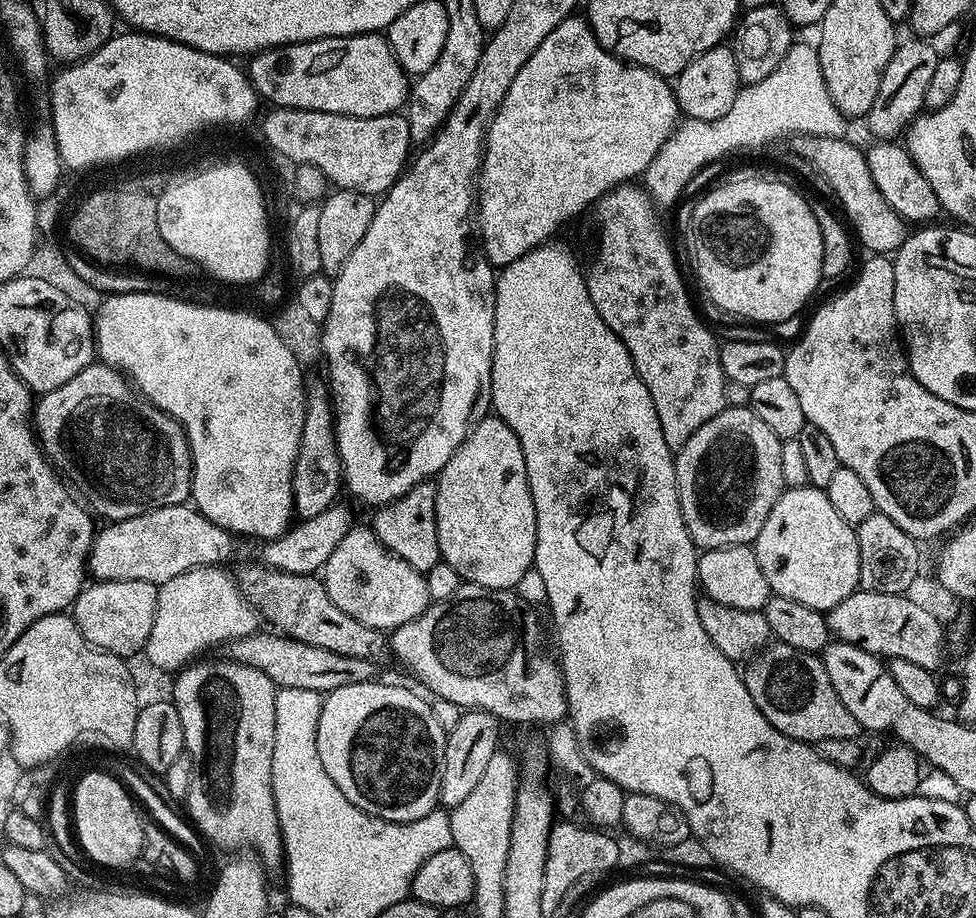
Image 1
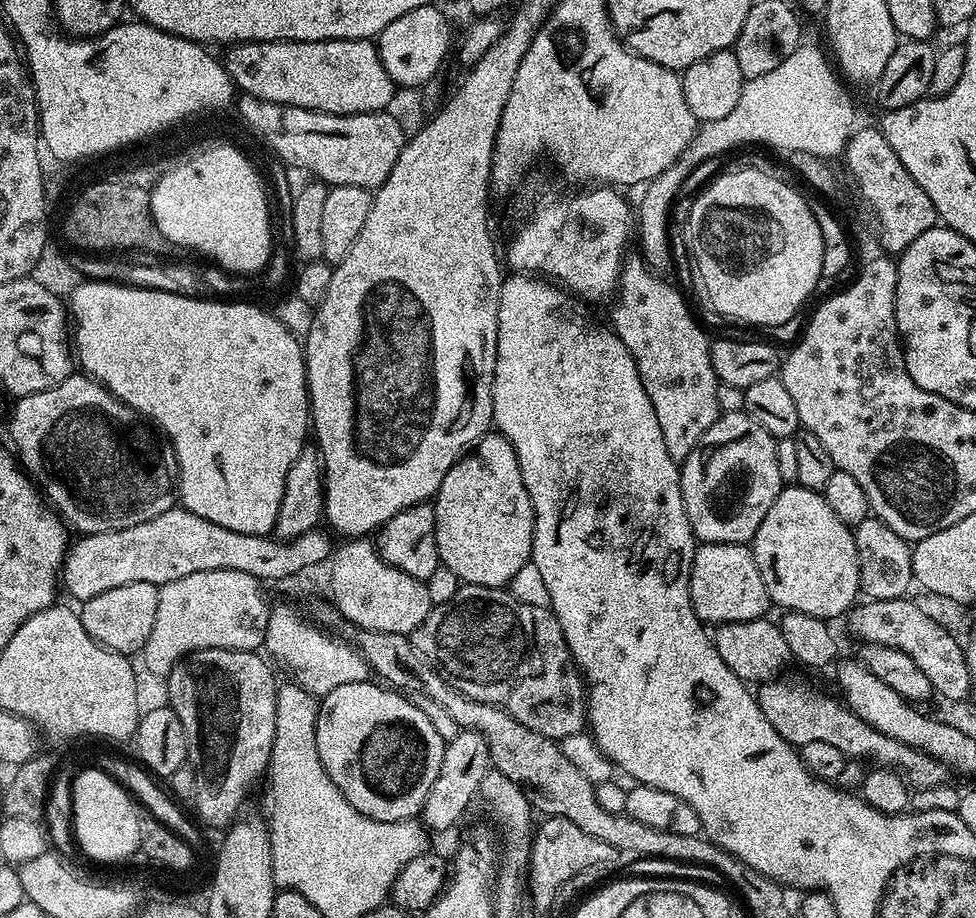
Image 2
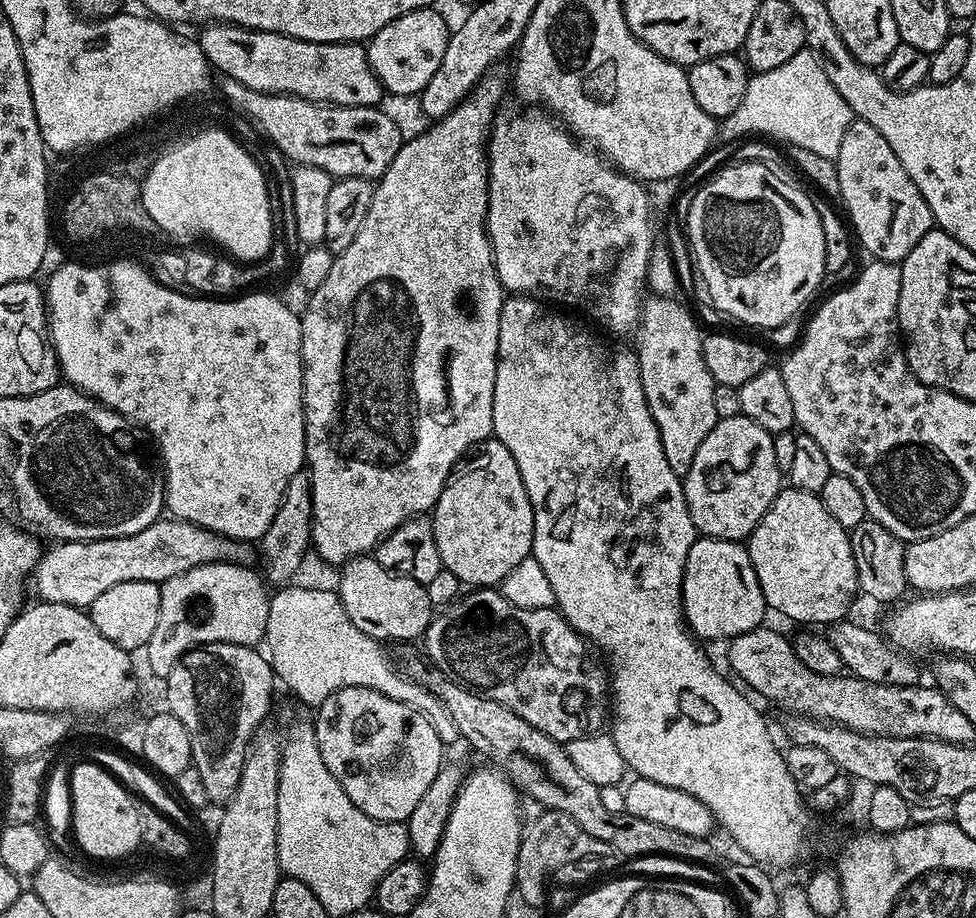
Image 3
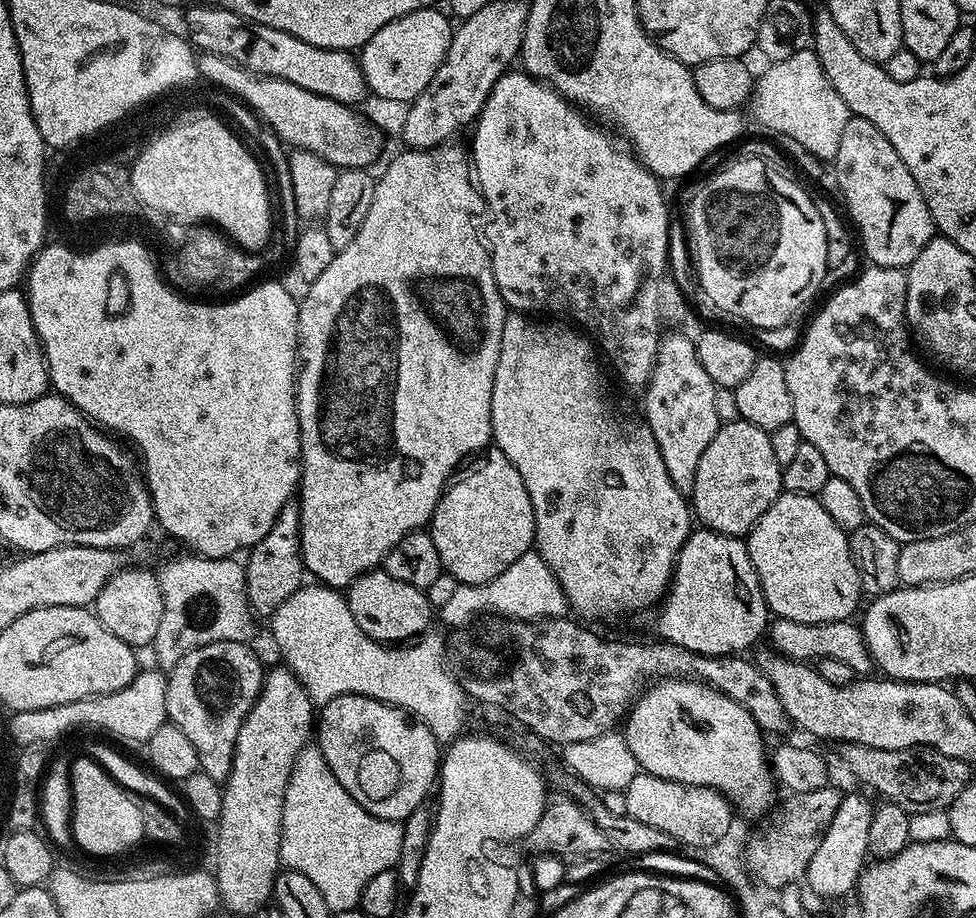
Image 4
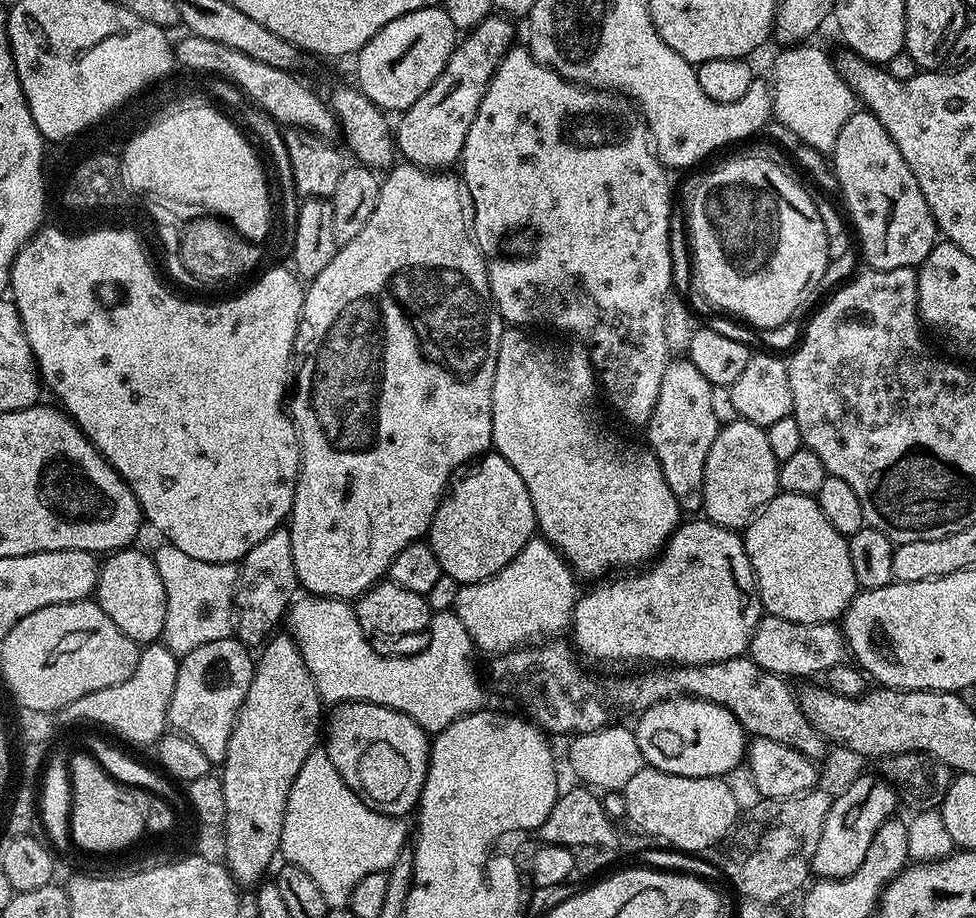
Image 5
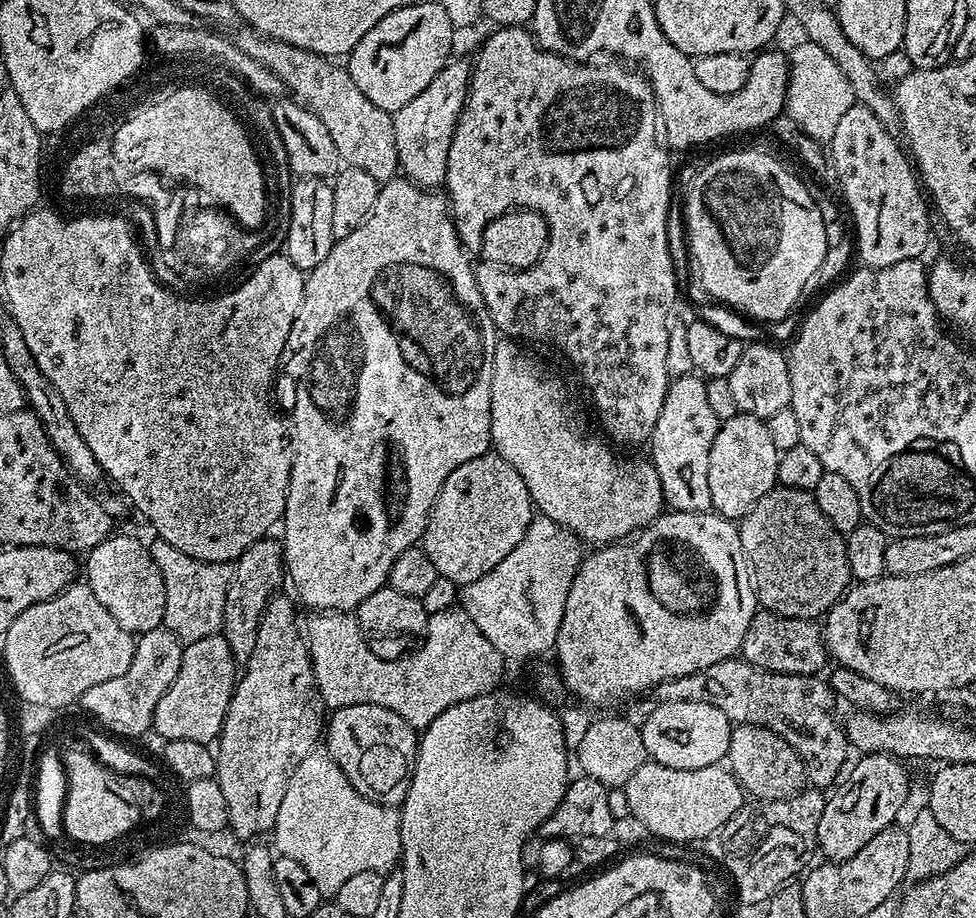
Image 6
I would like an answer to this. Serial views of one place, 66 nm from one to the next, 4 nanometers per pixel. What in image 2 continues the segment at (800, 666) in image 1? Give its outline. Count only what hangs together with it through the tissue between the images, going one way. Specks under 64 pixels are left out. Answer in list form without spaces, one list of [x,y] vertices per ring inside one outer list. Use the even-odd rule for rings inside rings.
[[[777,678],[759,685],[760,692],[755,693],[766,722],[774,726],[780,737],[785,738],[792,747],[799,747],[806,742],[828,742],[842,750],[846,758],[855,758],[872,766],[895,769],[913,789],[933,788],[939,784],[948,784],[950,769],[922,750],[898,742],[878,730],[874,730],[862,718],[858,718],[835,695],[827,696],[824,692],[815,692],[808,684],[800,680]]]

